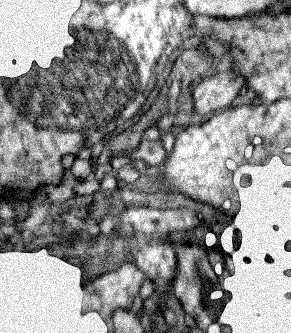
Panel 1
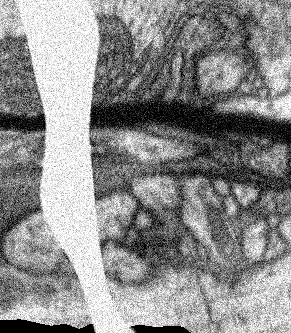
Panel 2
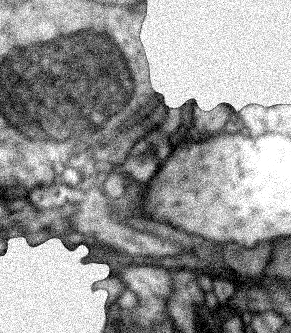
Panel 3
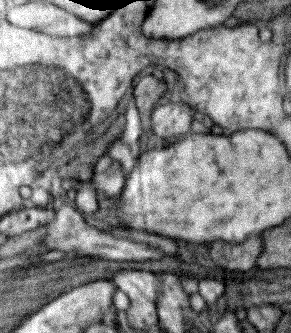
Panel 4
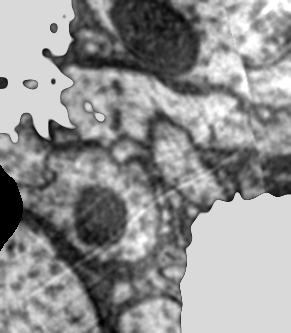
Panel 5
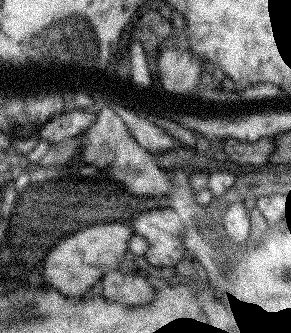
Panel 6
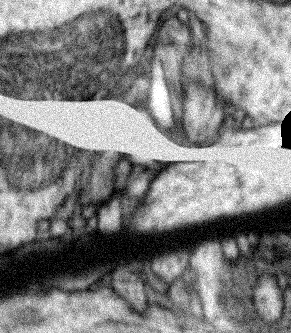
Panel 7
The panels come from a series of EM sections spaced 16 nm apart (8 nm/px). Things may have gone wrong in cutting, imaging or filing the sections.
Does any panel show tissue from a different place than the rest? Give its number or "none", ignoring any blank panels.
5

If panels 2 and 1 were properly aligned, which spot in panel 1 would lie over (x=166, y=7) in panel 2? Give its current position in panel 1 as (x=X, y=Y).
(x=173, y=21)

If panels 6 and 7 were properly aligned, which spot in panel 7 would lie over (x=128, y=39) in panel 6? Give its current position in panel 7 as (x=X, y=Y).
(x=151, y=55)

